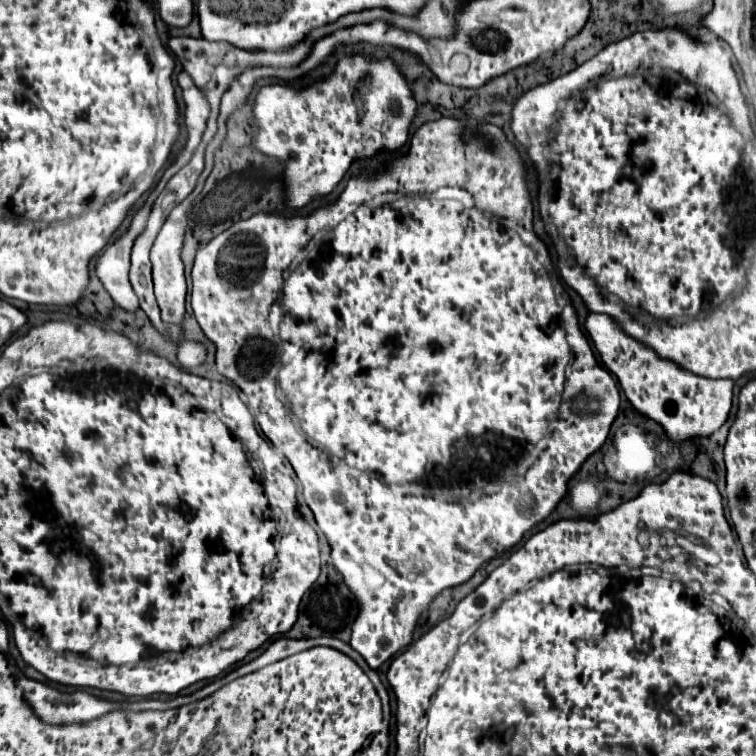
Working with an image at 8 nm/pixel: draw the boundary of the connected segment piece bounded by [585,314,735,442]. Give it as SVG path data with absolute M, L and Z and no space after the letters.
M589 314L589 318L585 320L585 328L589 330L589 336L591 336L595 348L599 350L603 364L617 376L629 402L641 414L659 422L673 442L693 438L693 436L711 436L727 420L727 414L731 410L733 384L735 384L733 380L705 380L705 376L693 376L691 372L681 372L681 368L677 368L677 364L673 364L671 360L661 360L661 356L657 356L657 352L653 352L653 348L649 348L647 344L641 344L641 342L633 340L629 334L625 334L621 324L617 324L617 320L611 320L611 316Z

